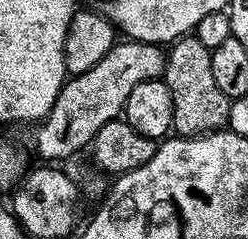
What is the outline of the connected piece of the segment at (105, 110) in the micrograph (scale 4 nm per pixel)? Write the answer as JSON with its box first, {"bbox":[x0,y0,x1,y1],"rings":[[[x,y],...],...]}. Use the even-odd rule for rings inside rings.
{"bbox":[35,41,165,161],"rings":[[[117,41],[94,69],[71,76],[58,93],[50,113],[35,124],[36,151],[44,158],[41,160],[60,161],[56,159],[68,159],[83,147],[85,150],[106,121],[121,118],[134,85],[163,76],[165,58],[165,48],[155,43]]]}

